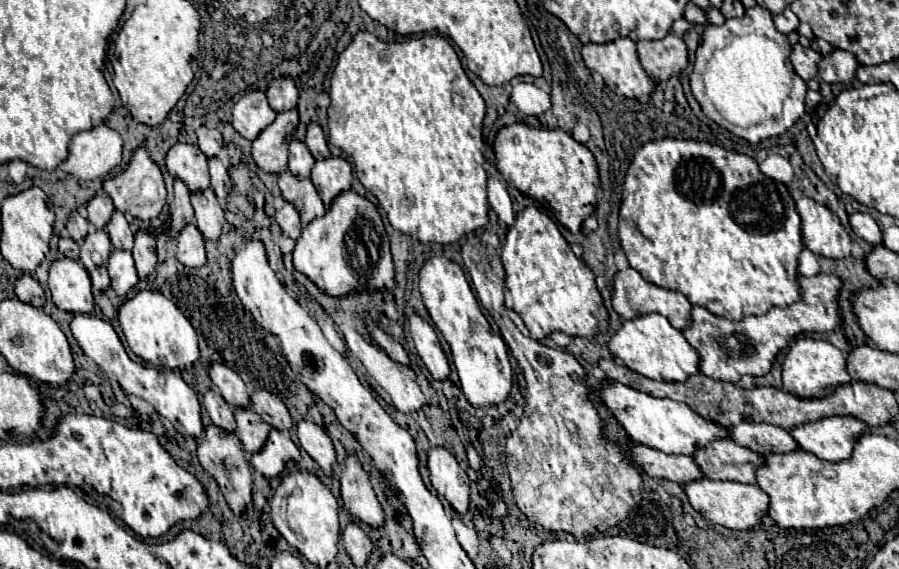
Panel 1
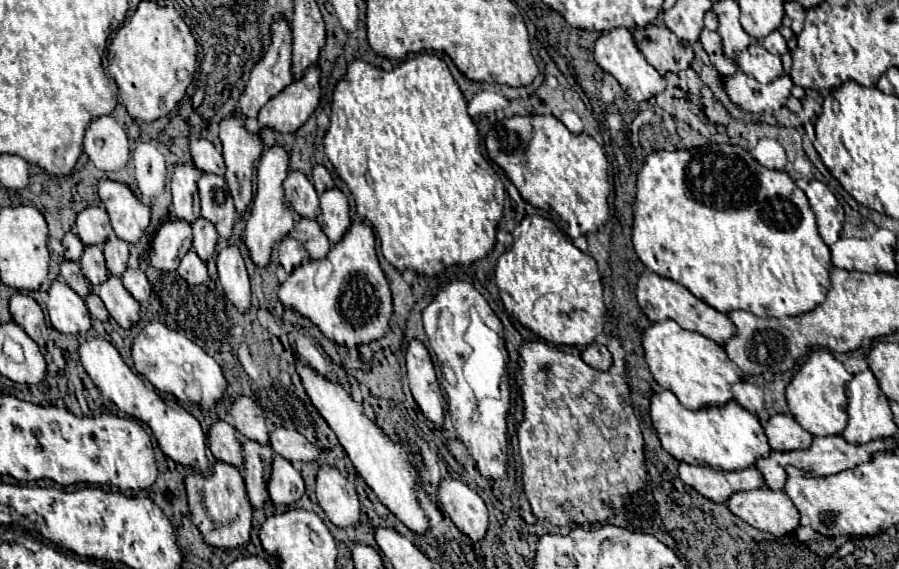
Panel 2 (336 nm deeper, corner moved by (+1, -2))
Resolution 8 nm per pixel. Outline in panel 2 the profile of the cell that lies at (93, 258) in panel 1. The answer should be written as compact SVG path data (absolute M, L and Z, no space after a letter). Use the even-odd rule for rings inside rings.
M85 247L85 253L83 253L79 265L81 265L83 275L91 281L91 285L95 289L97 289L97 285L101 285L101 283L105 283L109 279L101 247Z

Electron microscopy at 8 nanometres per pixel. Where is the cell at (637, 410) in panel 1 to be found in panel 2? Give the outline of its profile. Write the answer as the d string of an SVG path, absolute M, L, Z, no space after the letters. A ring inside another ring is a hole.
M659 391L651 397L651 421L669 455L689 465L705 465L721 471L741 471L753 467L759 457L771 453L767 435L755 415L735 401L725 407L689 411L671 391Z

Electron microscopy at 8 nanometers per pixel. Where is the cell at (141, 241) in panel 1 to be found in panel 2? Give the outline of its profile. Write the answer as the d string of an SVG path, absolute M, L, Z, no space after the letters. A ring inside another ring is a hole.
M127 269L123 275L121 275L121 281L125 285L125 289L131 293L131 297L137 301L137 303L147 303L149 299L149 293L151 293L151 287L149 287L149 281L145 277L145 273L141 269L133 271L133 269Z

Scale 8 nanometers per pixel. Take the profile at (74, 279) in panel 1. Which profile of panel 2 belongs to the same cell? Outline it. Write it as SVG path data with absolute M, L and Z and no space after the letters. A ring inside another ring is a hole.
M61 277L55 279L49 287L47 311L51 325L59 333L81 335L91 329L91 317L89 309L85 307L85 301L69 285L65 285Z

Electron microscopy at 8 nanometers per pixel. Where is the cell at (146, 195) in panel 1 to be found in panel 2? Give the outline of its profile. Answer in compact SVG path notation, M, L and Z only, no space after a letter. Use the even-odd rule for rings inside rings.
M109 179L99 181L99 197L109 213L115 235L127 243L137 243L149 225L149 207L127 185Z

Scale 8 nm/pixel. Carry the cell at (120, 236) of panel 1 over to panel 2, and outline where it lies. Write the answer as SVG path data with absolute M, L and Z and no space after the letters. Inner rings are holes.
M109 237L107 243L103 245L103 255L105 255L105 263L111 275L121 277L127 269L127 259L129 259L129 243L117 239L117 237Z

